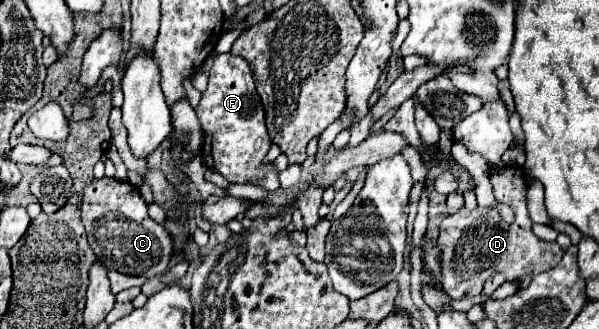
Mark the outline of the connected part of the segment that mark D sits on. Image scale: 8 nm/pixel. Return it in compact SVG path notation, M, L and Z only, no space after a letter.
M505 166L499 172L491 174L493 194L499 204L507 204L515 212L515 220L509 224L501 218L495 206L483 208L477 206L473 210L461 208L459 212L445 216L441 222L439 244L443 250L443 282L441 288L451 298L473 298L481 294L483 284L487 278L495 274L503 274L511 282L519 282L523 276L543 274L555 268L561 258L563 250L557 242L545 242L537 238L531 230L533 222L527 214L527 180L525 170L519 166Z

